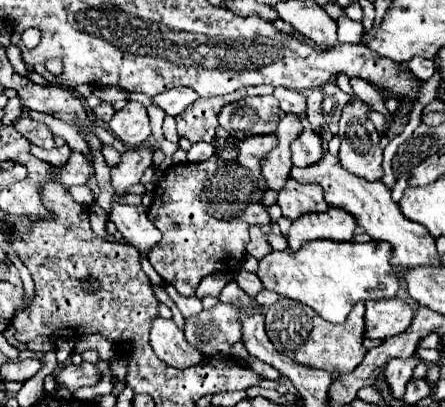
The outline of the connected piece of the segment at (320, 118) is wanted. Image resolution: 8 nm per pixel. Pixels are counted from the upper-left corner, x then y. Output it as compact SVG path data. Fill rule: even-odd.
M328 83L320 89L312 89L306 103L306 119L310 123L310 129L320 133L324 125L340 119L342 107L348 103L348 95L340 91L336 83Z

